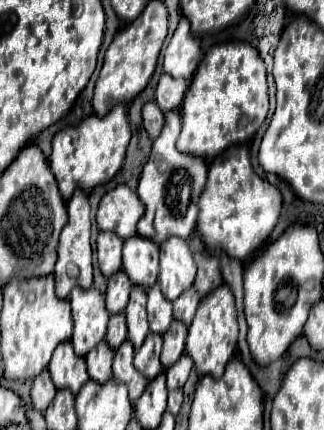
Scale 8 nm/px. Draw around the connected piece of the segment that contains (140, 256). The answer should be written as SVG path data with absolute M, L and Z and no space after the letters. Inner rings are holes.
M138 235L130 237L130 241L124 241L124 271L130 277L132 285L150 289L158 279L158 245L152 241L142 241Z

